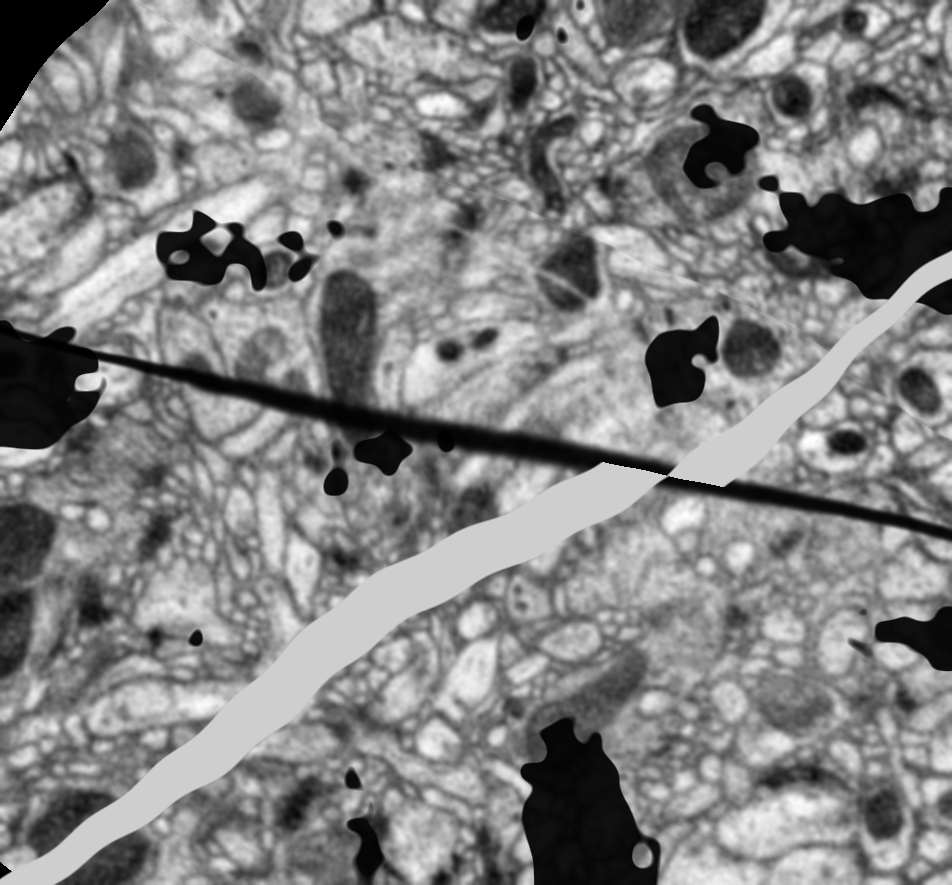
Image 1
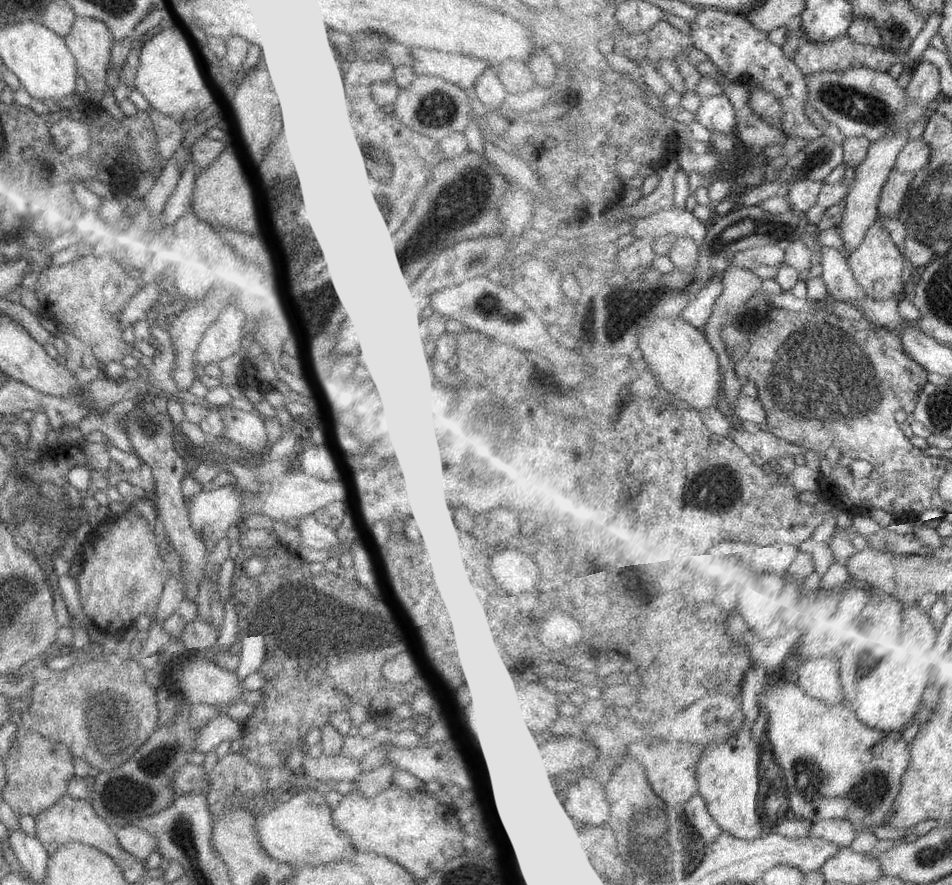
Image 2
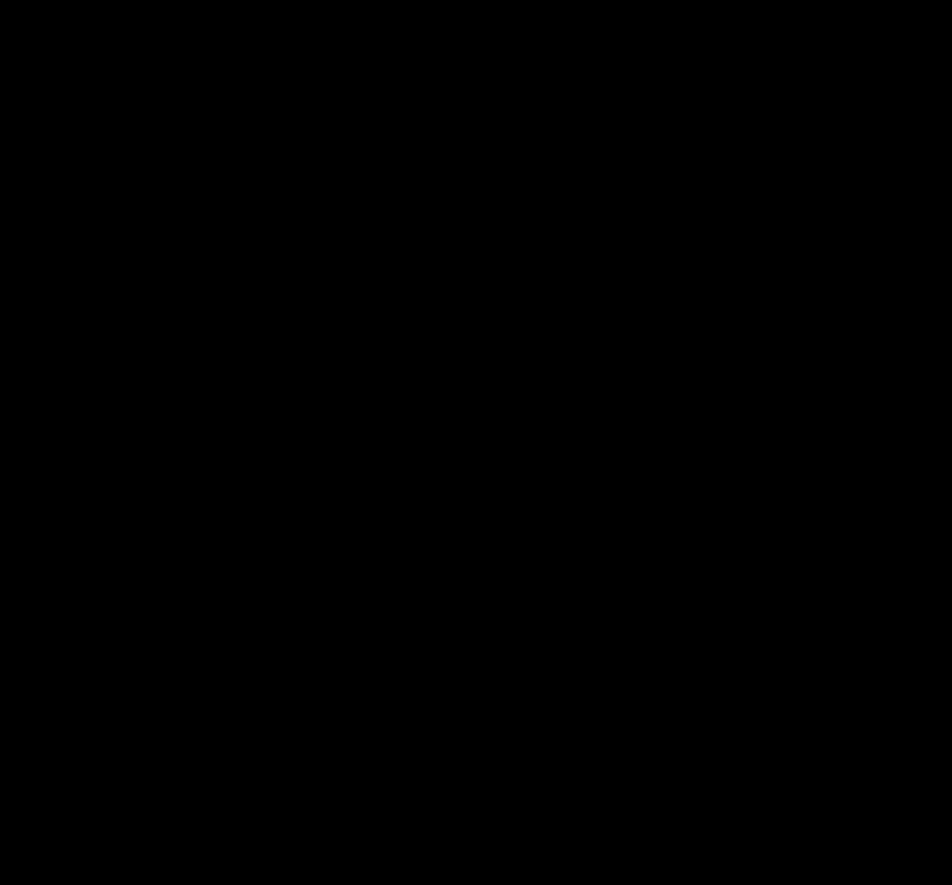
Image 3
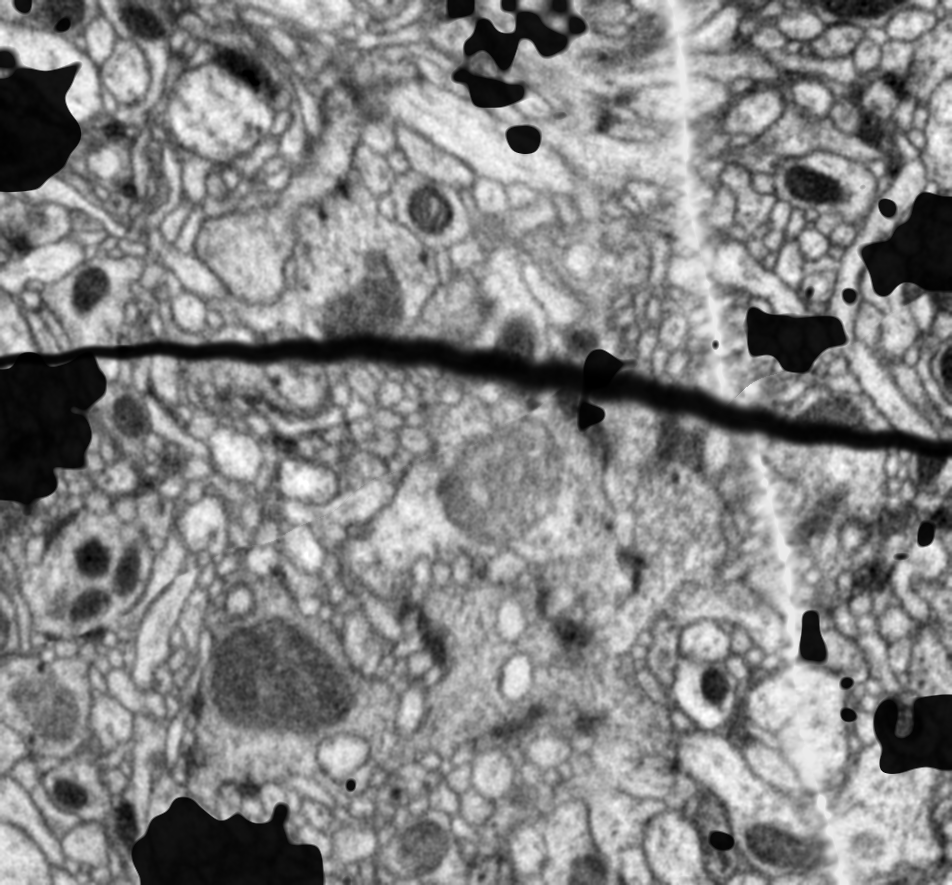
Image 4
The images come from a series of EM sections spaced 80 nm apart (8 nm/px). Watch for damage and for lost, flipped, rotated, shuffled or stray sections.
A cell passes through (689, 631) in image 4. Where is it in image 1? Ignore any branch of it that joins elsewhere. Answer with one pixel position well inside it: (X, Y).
(832, 407)

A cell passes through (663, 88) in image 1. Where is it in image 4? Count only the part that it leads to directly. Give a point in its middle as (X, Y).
(900, 328)

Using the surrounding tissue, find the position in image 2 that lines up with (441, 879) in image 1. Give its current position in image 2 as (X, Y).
(104, 623)

